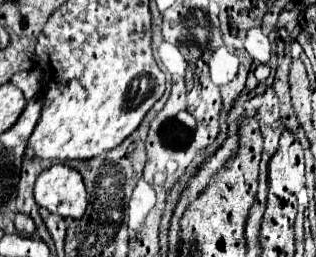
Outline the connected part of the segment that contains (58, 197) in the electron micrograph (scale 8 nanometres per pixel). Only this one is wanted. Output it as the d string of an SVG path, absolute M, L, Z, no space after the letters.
M65 163L45 169L35 181L35 201L63 219L81 219L87 209L87 191L81 173Z

